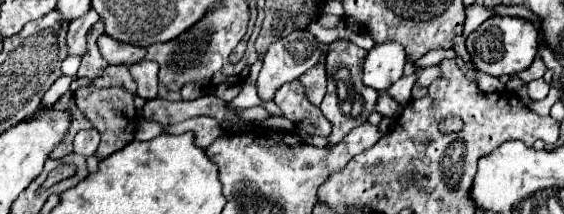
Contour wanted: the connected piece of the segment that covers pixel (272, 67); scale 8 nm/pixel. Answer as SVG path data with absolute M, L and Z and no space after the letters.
M296 30L292 34L288 34L286 38L280 38L276 42L270 44L268 52L264 54L264 66L260 70L260 76L258 76L258 82L256 82L256 88L258 88L258 96L262 100L272 100L274 98L274 92L286 84L286 82L292 82L292 80L298 80L306 70L310 70L314 64L318 64L320 56L322 56L322 50L320 50L320 42L314 38L312 32L308 30Z

